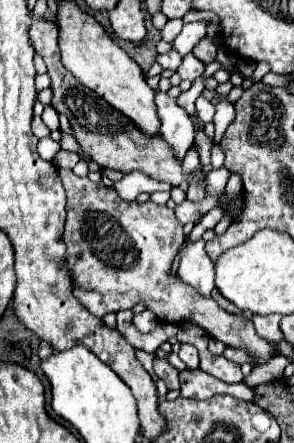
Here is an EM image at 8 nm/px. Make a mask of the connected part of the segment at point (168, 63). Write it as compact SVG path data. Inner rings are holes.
M170 50L168 54L160 54L160 56L158 56L158 62L162 64L162 68L176 70L176 68L182 64L182 56L180 56L176 50Z

